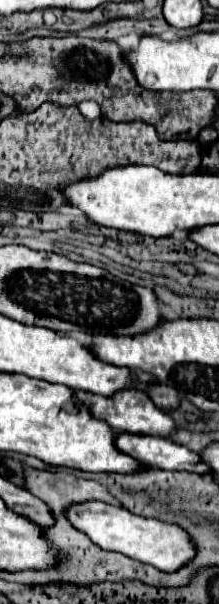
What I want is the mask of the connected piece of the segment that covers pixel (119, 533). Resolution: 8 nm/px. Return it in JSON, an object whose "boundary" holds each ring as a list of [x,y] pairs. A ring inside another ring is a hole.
{"boundary":[[[79,502],[79,506],[67,506],[63,514],[77,530],[87,534],[91,542],[95,542],[99,548],[121,552],[133,560],[151,564],[165,572],[173,572],[181,568],[187,560],[195,556],[195,548],[189,536],[179,526],[167,524],[155,518],[135,516],[127,508],[121,508],[121,506],[111,506],[103,502]]]}

